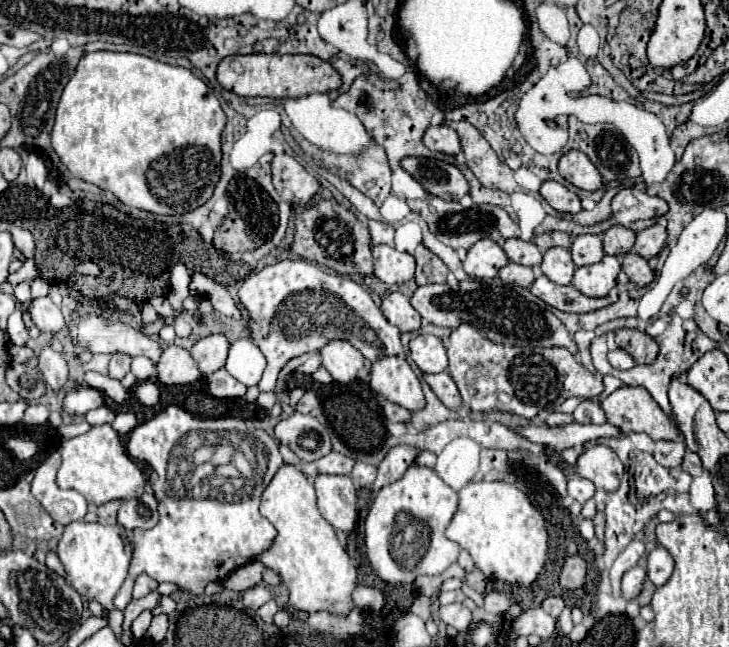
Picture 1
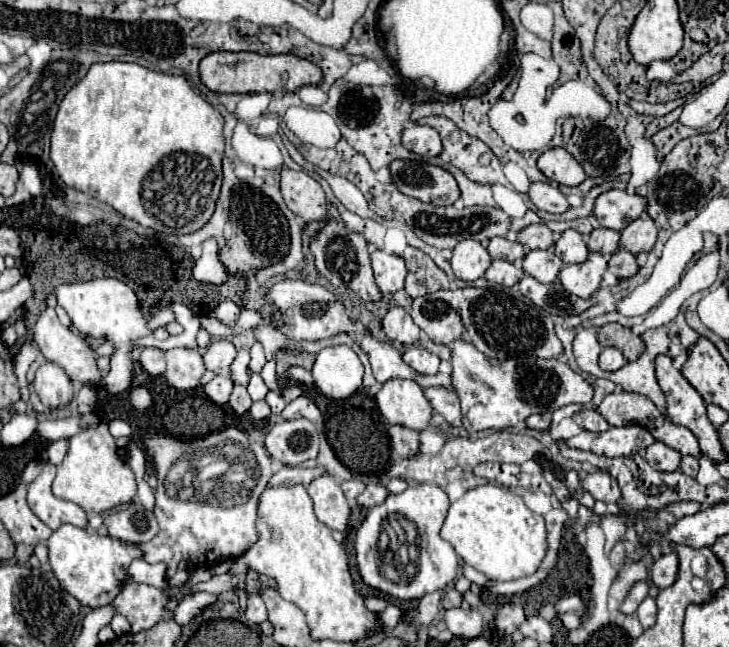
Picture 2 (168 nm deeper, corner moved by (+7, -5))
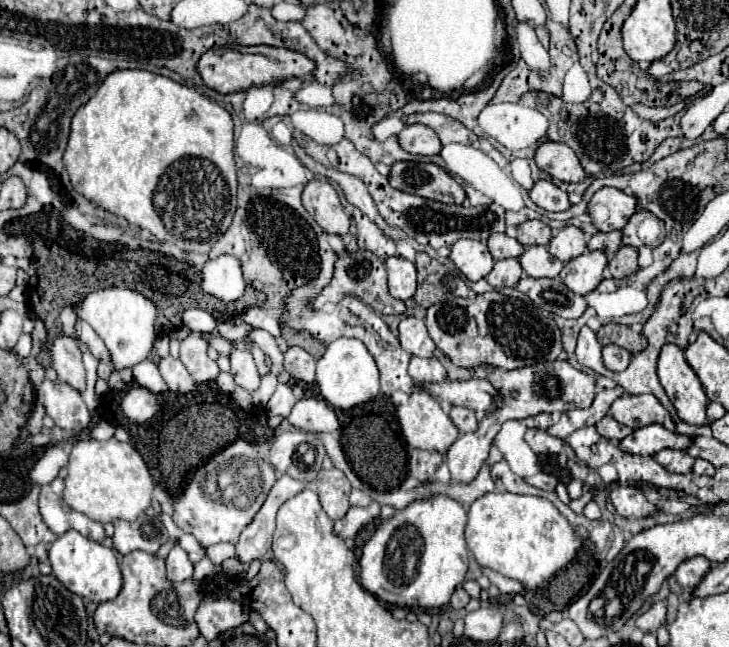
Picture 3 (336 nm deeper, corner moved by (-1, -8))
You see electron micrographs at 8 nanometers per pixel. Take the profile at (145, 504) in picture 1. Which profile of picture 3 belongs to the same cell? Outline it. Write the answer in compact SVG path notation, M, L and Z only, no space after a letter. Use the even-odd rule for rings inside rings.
M140 514L134 522L116 520L114 522L114 548L120 554L130 554L134 550L144 550L154 554L164 542L168 542L168 532L164 524L152 514Z

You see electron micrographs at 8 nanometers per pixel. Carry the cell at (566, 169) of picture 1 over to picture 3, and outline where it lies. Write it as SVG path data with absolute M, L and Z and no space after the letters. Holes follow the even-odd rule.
M544 142L536 150L536 164L540 170L562 182L584 182L586 172L582 170L578 156L566 144Z

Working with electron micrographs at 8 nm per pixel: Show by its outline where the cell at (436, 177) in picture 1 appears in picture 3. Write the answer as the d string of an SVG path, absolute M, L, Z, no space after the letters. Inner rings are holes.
M396 162L390 170L390 184L396 190L444 204L462 204L466 200L464 188L436 164Z

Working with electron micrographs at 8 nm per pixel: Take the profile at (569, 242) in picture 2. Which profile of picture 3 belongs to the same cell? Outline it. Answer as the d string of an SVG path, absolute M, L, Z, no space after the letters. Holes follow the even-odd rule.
M566 226L554 236L548 244L548 250L552 256L556 256L562 262L570 262L576 256L582 256L586 252L586 238L584 232L576 226Z

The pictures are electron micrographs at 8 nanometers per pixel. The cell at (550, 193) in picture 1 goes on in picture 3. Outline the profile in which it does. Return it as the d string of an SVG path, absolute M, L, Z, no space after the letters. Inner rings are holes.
M538 180L530 190L530 198L536 206L548 212L564 212L570 208L568 194L548 180Z

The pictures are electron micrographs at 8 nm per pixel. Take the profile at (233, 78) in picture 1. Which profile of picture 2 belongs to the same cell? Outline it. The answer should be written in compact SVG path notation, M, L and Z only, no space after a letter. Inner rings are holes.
M216 51L208 53L200 61L200 79L210 91L216 93L274 93L278 89L296 91L302 85L318 85L322 81L322 71L308 59L302 59L292 53L258 55L252 51Z

